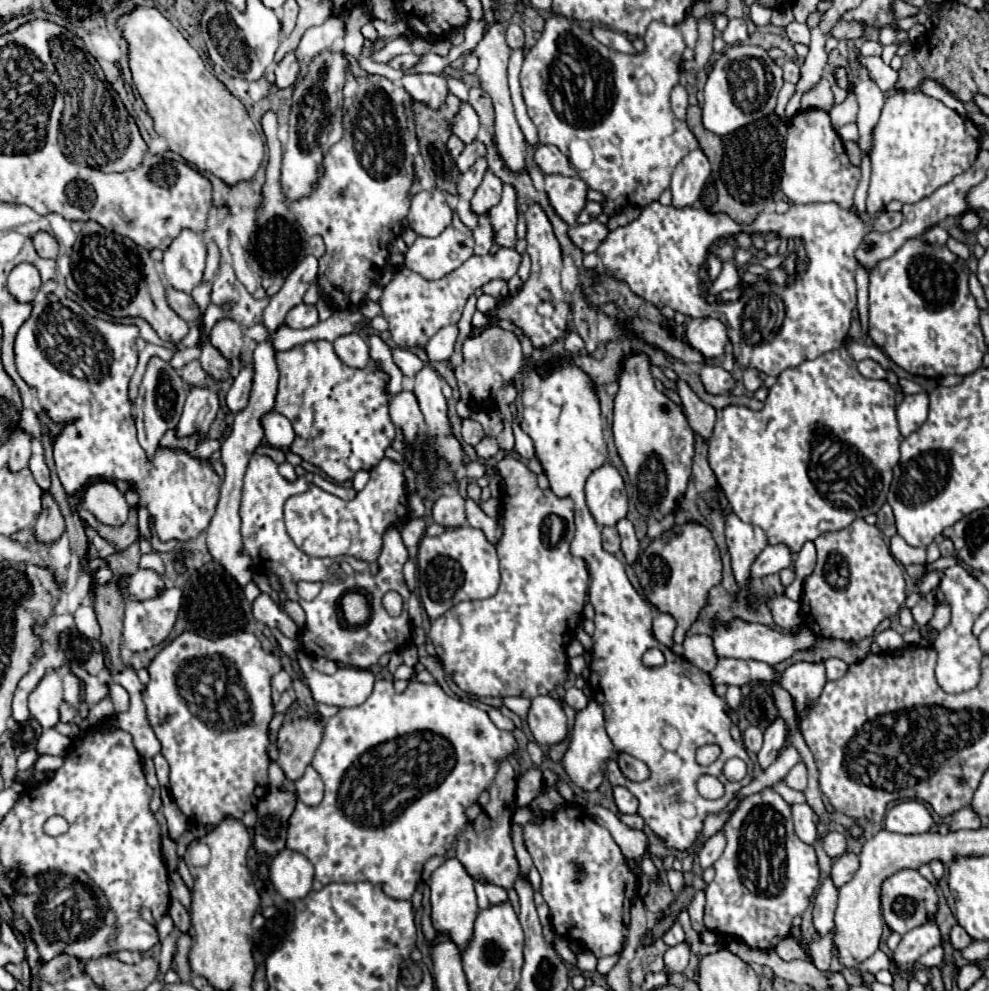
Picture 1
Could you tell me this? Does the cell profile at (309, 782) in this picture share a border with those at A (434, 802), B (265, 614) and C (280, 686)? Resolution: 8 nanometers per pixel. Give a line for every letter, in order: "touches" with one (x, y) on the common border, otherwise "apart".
A: touches (323, 788)
B: apart
C: apart

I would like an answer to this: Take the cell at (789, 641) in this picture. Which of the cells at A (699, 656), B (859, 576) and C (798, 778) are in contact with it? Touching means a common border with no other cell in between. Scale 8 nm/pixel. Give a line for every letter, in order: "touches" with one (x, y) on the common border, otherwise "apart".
A: touches (713, 647)
B: touches (809, 629)
C: apart

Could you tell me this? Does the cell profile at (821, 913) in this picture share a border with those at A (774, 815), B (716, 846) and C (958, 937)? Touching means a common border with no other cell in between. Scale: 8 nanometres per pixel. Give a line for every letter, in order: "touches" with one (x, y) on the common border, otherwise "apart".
A: touches (814, 892)
B: apart
C: apart

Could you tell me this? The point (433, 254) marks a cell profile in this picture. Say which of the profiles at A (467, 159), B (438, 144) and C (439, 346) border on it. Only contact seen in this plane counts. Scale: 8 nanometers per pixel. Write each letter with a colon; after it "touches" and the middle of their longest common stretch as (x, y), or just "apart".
A: apart
B: apart
C: apart

